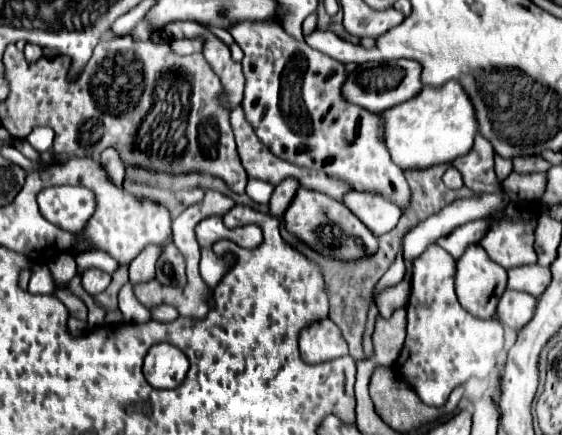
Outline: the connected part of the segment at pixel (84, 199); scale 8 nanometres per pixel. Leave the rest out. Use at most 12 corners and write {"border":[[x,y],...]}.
{"border":[[81,186],[41,190],[37,202],[51,224],[75,234],[72,256],[95,250],[83,236],[95,210]]}

